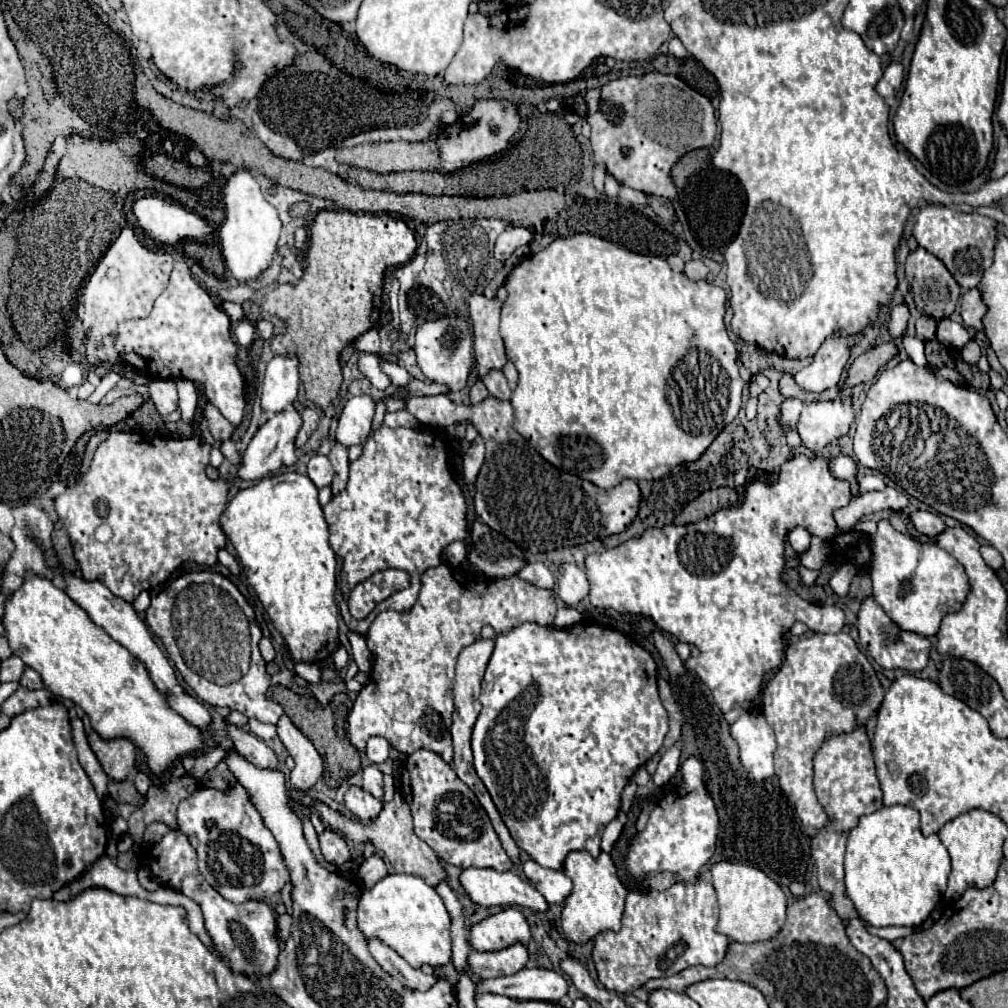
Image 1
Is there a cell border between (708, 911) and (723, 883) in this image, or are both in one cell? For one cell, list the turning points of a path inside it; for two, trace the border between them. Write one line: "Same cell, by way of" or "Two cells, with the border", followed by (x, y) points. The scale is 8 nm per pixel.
Two cells, with the border (712, 882), (719, 905), (719, 919), (717, 925), (715, 926), (715, 930), (719, 932), (719, 934), (724, 934), (725, 936), (728, 936), (732, 941)

